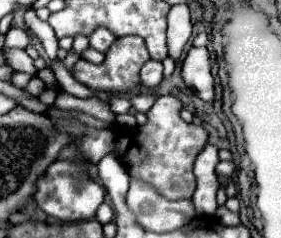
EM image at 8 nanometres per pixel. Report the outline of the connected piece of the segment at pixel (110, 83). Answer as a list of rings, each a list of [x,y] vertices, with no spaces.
[[[127,35],[127,37],[117,37],[111,45],[111,49],[107,51],[107,59],[101,65],[93,65],[87,63],[83,59],[79,59],[73,65],[73,79],[87,85],[93,91],[107,91],[109,95],[117,95],[117,93],[129,93],[137,83],[139,83],[139,69],[143,67],[143,63],[147,63],[151,57],[147,53],[145,41],[137,35]]]

